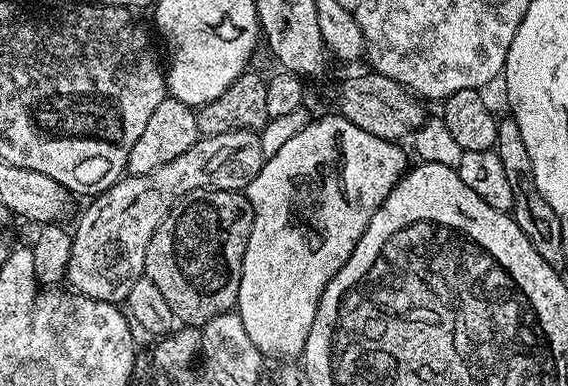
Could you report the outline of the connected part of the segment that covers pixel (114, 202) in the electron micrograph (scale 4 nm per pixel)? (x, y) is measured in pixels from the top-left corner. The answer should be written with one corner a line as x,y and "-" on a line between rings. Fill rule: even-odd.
219,131
212,135
199,138
197,143
192,145
192,149
188,149
188,153
180,153
180,157
176,157
176,161
168,161
168,165
160,165
160,169
152,169
152,173
144,173
143,175
127,174
125,177
113,183
108,190
101,192
89,200
90,203
86,207
86,212
82,215
82,220
78,223
78,228
73,228
74,244
72,245
72,257
68,261
68,269
66,270
65,282
77,294
86,296
87,299
95,299
96,301
104,301
105,303
125,304
128,297
128,289
132,289
132,285
136,285
136,281
143,278
146,274
146,254
148,253
148,245
152,233
156,233
156,229
164,221
164,217
168,217
168,213
179,199
185,195
191,195
194,191
241,191
245,192
246,187
252,181
252,177
256,177
256,173
260,173
264,162
264,156
261,151
261,141
259,132
256,131

